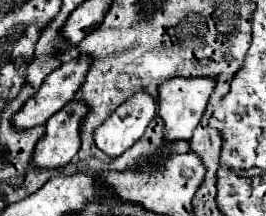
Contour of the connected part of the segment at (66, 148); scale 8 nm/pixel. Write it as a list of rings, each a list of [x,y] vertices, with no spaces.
[[[70,101],[56,115],[52,115],[46,123],[46,133],[34,147],[30,165],[40,169],[56,169],[70,163],[80,147],[78,123],[84,113],[86,107],[82,107],[82,103]]]

